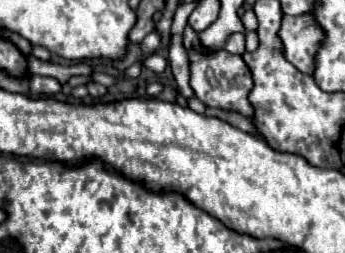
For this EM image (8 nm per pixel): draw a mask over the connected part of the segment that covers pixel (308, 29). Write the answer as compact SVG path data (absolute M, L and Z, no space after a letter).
M283 16L279 36L287 60L303 74L311 74L311 56L315 56L315 44L319 44L319 28L311 24L311 16Z

